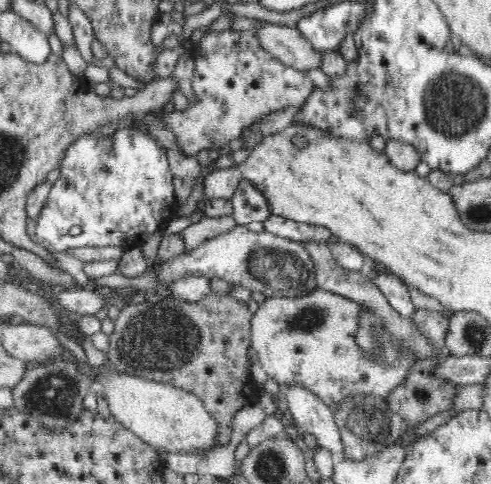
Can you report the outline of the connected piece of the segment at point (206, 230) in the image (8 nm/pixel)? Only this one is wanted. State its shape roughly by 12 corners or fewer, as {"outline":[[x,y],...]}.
{"outline":[[233,214],[203,216],[180,231],[190,253],[206,240],[228,233]]}

